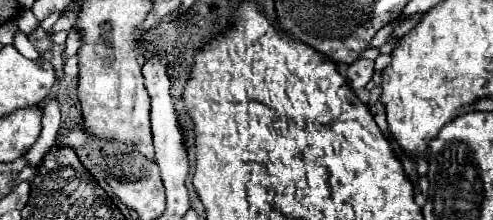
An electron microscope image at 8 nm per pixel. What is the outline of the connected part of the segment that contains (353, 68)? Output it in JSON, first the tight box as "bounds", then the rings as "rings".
{"bounds":[346,60,374,90],"rings":[[[358,60],[358,62],[352,62],[352,64],[348,66],[346,78],[348,78],[348,82],[350,82],[350,86],[352,86],[354,90],[360,90],[360,88],[364,88],[364,86],[370,82],[370,78],[372,78],[372,74],[374,74],[372,66],[374,66],[372,60]]]}

